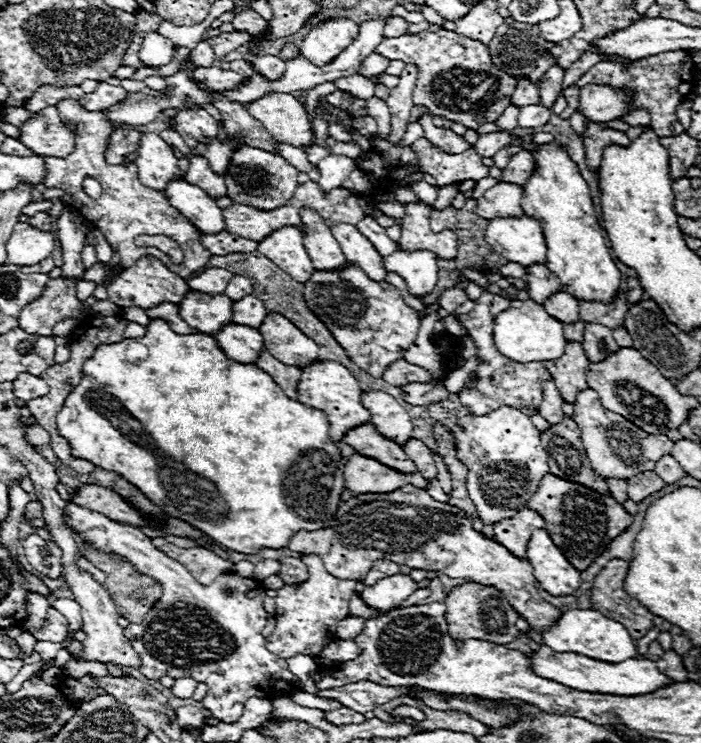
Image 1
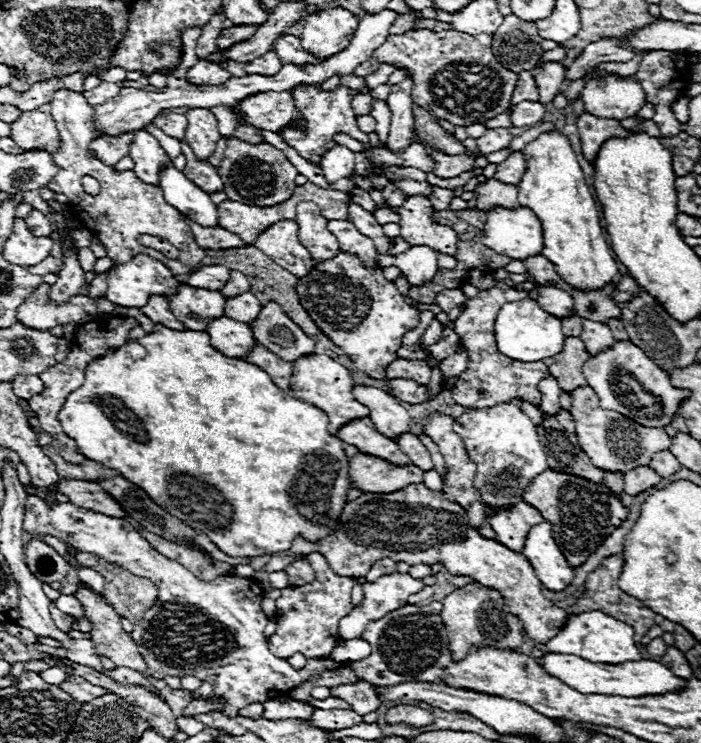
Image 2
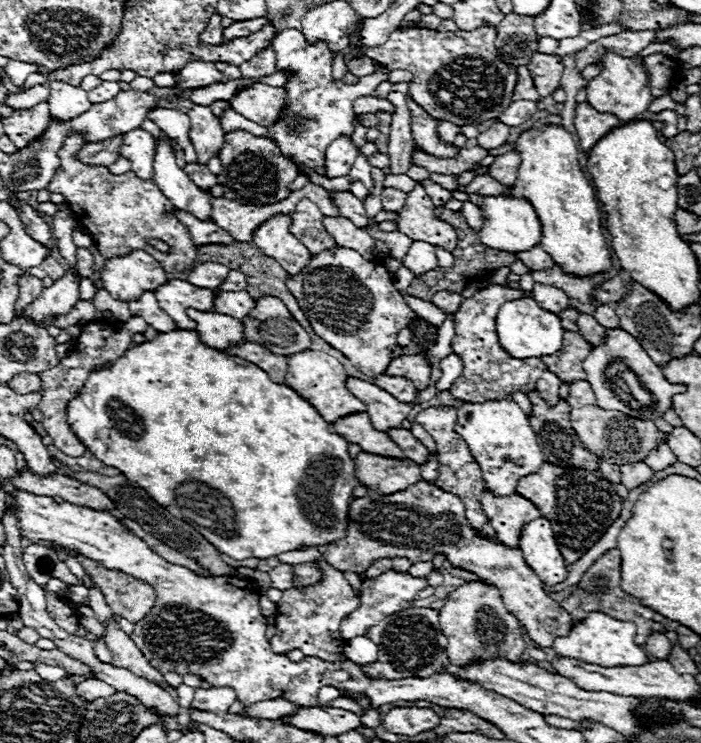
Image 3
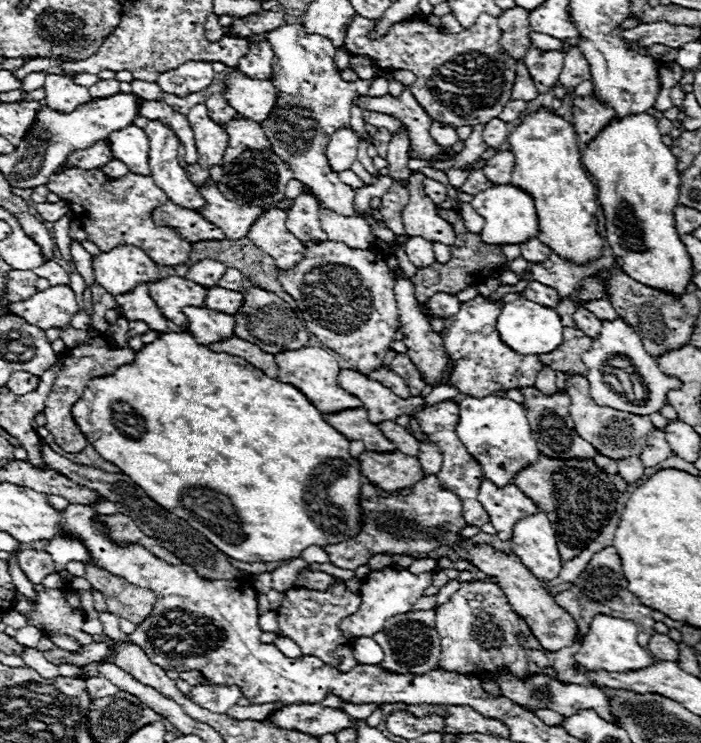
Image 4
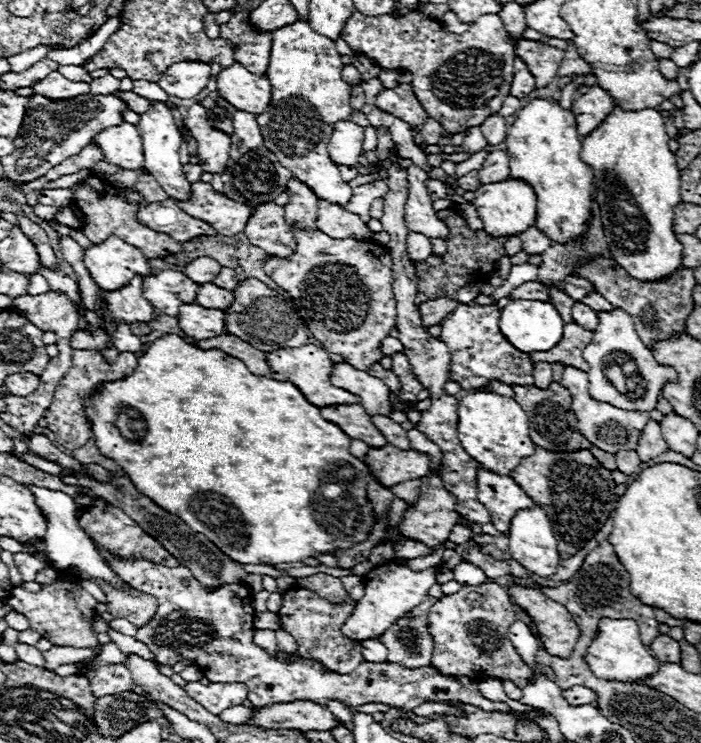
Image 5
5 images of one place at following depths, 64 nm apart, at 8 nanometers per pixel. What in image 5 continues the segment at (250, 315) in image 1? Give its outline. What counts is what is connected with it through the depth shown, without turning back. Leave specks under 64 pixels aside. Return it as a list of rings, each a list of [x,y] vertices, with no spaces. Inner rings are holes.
[[[200,284],[198,292],[196,292],[196,302],[200,306],[218,306],[218,310],[226,310],[226,306],[230,306],[234,294],[230,294],[228,290],[222,290],[214,284]]]

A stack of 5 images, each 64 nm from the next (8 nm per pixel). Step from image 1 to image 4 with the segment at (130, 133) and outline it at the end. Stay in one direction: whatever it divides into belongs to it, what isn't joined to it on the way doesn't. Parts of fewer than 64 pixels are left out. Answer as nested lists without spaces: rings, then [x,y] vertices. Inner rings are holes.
[[[98,142],[86,150],[78,150],[74,154],[70,154],[70,158],[66,158],[66,162],[62,166],[58,166],[56,174],[66,170],[66,168],[84,168],[84,170],[90,170],[90,168],[98,168],[98,166],[104,166],[110,162],[110,148],[106,142]]]

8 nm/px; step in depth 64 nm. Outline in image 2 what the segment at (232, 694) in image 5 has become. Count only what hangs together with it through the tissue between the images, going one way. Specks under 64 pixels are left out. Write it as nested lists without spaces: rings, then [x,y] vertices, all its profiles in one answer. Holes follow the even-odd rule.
[[[196,698],[192,700],[186,708],[184,708],[184,714],[188,716],[194,716],[194,714],[206,714],[206,712],[218,712],[224,708],[224,702],[222,700],[212,700],[212,698]]]

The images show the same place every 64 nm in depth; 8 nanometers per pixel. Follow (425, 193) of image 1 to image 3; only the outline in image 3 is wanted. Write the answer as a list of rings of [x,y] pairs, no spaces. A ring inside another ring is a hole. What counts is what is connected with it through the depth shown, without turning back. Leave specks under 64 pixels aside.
[[[388,174],[388,176],[384,178],[384,186],[386,186],[386,188],[390,188],[390,186],[392,186],[392,188],[397,188],[408,194],[408,192],[414,188],[414,180],[406,174]]]

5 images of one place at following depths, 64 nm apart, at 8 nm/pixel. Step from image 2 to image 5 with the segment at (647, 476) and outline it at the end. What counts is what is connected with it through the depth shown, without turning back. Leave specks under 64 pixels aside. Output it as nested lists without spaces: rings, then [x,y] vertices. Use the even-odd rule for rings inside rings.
[[[620,451],[615,455],[618,470],[627,476],[635,475],[640,470],[640,458],[636,451]]]

